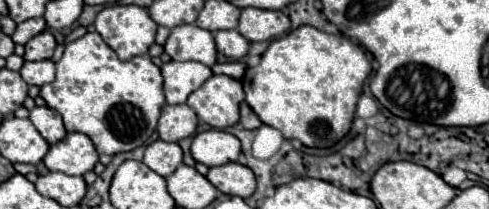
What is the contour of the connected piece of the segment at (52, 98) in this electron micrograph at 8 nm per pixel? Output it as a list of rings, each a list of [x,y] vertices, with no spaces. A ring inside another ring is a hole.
[[[88,32],[82,38],[66,44],[64,56],[56,62],[54,82],[44,84],[40,88],[40,96],[46,100],[50,108],[62,114],[66,132],[86,134],[94,142],[98,154],[108,154],[108,156],[144,146],[148,138],[154,134],[160,110],[164,106],[160,68],[150,60],[150,56],[134,56],[122,62],[116,56],[116,52],[96,32]]]

